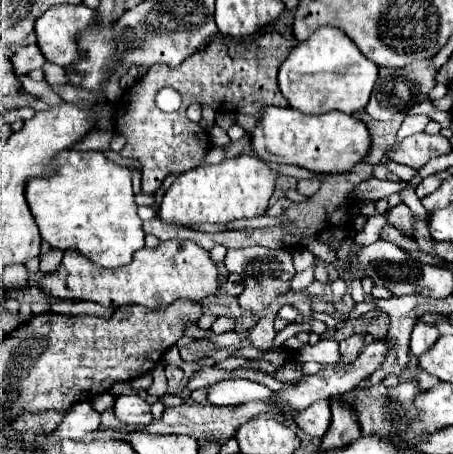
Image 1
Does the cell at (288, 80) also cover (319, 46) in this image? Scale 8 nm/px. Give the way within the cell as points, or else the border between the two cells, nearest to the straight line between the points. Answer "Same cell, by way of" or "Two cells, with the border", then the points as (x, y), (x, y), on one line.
Same cell, by way of (287, 81), (284, 74)

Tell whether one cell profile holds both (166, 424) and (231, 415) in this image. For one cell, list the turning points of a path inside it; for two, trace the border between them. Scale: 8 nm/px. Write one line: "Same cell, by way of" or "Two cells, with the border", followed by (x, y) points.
Same cell, by way of (201, 427)

